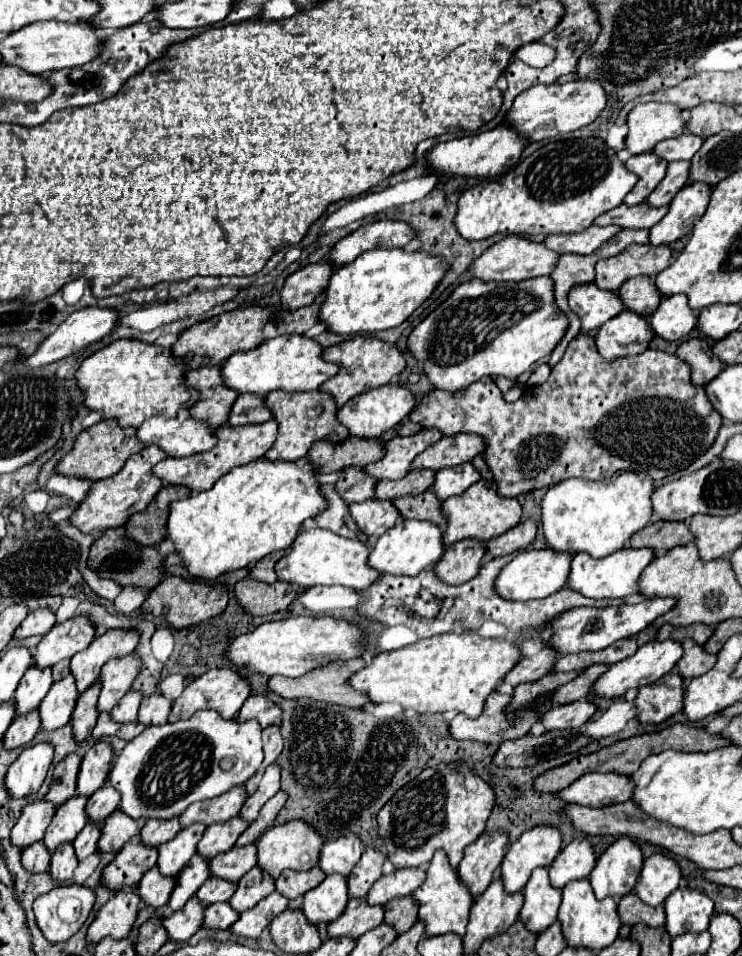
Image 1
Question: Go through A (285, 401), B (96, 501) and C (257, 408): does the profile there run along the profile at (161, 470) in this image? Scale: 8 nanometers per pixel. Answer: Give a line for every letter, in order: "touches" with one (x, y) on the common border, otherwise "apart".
A: touches (275, 436)
B: touches (155, 474)
C: touches (248, 423)

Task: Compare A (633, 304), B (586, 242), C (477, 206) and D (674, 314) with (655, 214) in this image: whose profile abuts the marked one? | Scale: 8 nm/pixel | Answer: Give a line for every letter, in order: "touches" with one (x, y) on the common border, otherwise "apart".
A: apart
B: touches (607, 225)
C: touches (606, 211)
D: apart

